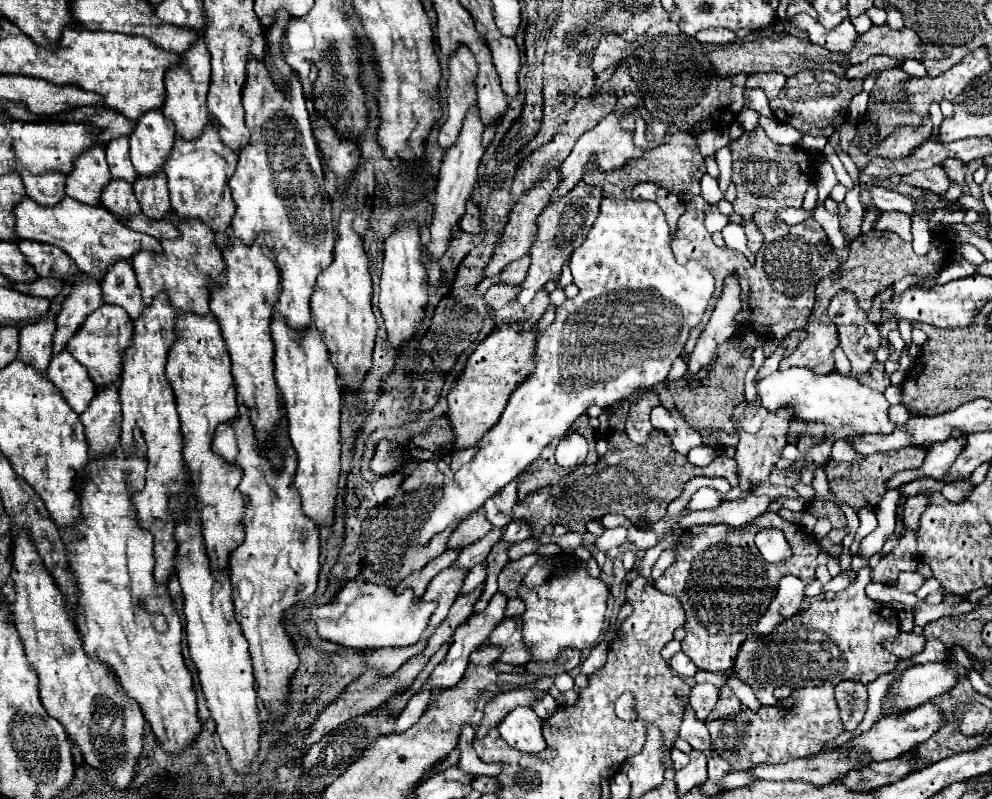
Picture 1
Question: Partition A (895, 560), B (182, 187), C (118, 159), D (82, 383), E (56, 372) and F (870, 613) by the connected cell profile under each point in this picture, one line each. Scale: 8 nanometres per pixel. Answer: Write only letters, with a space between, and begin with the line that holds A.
A
B
C
D E
F

